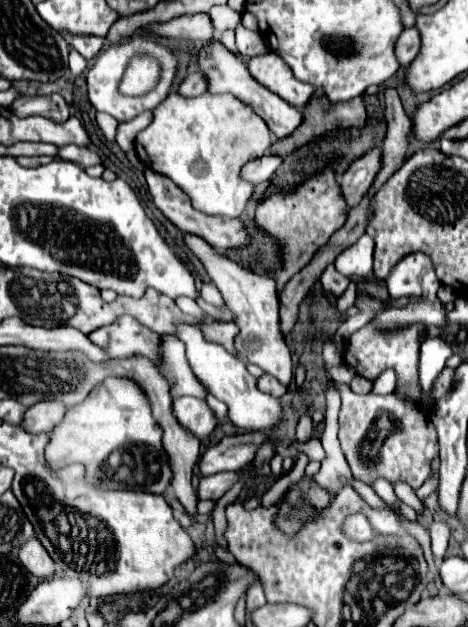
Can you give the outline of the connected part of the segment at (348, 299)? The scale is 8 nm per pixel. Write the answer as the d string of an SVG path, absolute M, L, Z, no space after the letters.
M351 284L347 290L345 290L345 294L337 300L337 304L335 304L335 308L337 308L337 312L339 314L343 314L347 308L351 308L355 304L355 284Z

